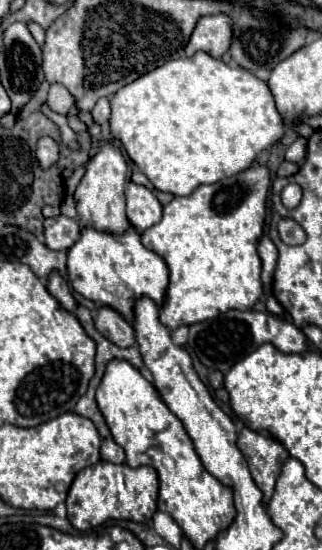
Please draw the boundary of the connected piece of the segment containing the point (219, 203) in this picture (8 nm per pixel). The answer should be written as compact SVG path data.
M261 163L251 165L233 177L197 187L189 197L175 197L169 205L163 207L161 221L141 233L141 243L147 249L155 251L169 267L167 299L159 313L163 325L177 329L181 325L193 325L213 319L221 313L227 313L229 309L251 309L255 305L255 301L263 293L261 259L257 247L263 239L269 187L269 169Z

